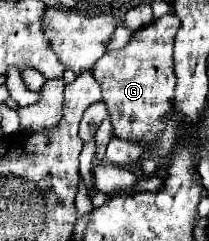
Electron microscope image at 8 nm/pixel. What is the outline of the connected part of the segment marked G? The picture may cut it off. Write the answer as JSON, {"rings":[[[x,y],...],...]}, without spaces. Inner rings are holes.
{"rings":[[[161,16],[135,30],[125,48],[105,52],[93,68],[93,76],[103,90],[103,102],[109,108],[113,134],[153,148],[157,146],[165,154],[179,142],[179,116],[173,112],[173,40],[177,28],[177,16]]]}

